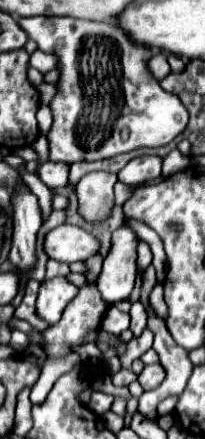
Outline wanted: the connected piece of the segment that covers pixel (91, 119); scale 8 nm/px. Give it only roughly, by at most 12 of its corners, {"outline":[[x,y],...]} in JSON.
{"outline":[[24,17],[58,57],[48,159],[162,147],[188,125],[114,23]]}

